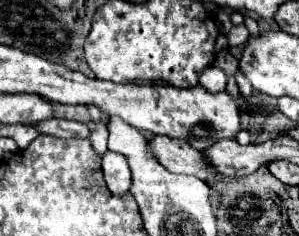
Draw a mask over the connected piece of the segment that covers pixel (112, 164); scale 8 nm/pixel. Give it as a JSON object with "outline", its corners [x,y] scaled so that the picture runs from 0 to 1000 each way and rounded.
{"outline":[[[355,644],[341,661],[341,720],[348,720],[355,780],[381,822],[421,822],[435,805],[435,720],[408,653],[395,661],[395,653]]]}

